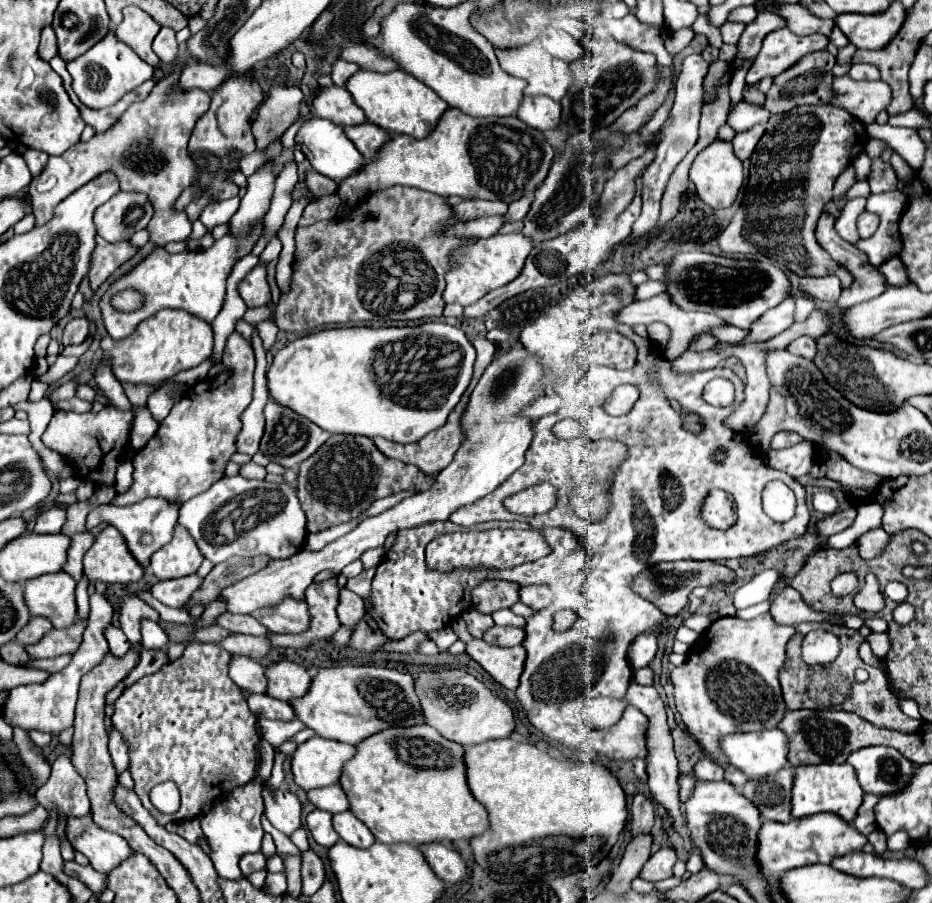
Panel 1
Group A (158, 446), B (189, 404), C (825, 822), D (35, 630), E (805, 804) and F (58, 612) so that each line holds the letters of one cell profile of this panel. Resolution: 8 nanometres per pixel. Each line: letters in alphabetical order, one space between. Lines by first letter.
A B
C
D
E
F

